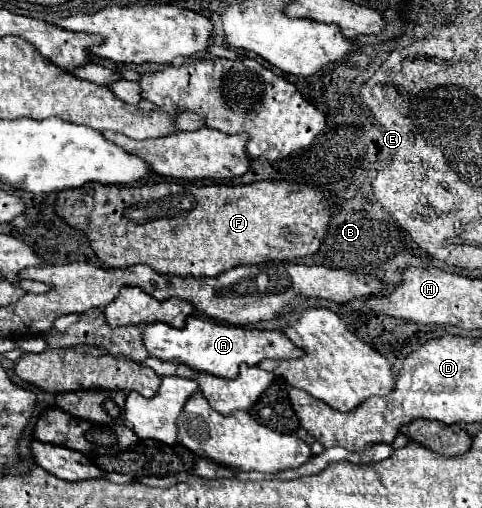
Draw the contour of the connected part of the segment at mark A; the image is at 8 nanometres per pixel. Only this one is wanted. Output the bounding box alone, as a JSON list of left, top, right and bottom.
[143,317,301,379]

